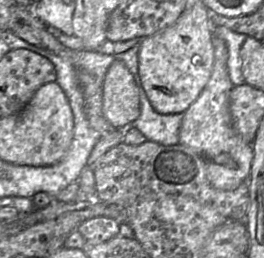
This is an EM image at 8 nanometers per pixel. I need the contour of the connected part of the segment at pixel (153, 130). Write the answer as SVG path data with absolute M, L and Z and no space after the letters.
M142 90L142 104L139 117L129 126L138 129L148 141L165 146L179 143L179 131L184 113L162 115L150 104L145 90Z

